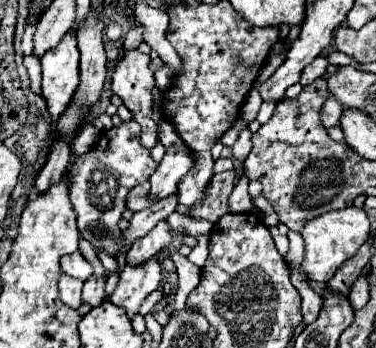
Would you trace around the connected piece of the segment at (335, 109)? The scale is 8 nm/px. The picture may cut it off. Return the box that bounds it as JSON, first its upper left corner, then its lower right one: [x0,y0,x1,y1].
[321,94,343,128]

